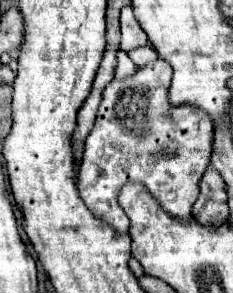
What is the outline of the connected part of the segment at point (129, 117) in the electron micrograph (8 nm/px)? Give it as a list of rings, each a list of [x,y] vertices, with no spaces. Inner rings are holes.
[[[160,58],[138,68],[132,78],[114,78],[104,88],[96,124],[86,138],[78,172],[80,198],[96,218],[120,234],[130,230],[130,220],[118,204],[118,194],[124,184],[144,184],[164,212],[178,220],[190,220],[198,182],[210,164],[212,122],[204,112],[192,106],[172,108],[168,102],[170,80],[172,68]]]

